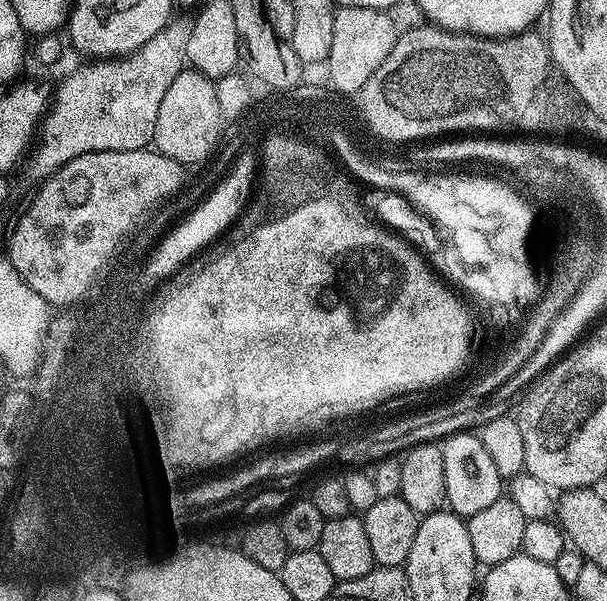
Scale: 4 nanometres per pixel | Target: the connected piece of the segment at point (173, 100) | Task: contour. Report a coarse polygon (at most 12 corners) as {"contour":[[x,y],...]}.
{"contour":[[195,70],[170,82],[152,144],[201,161],[222,132],[216,84]]}

